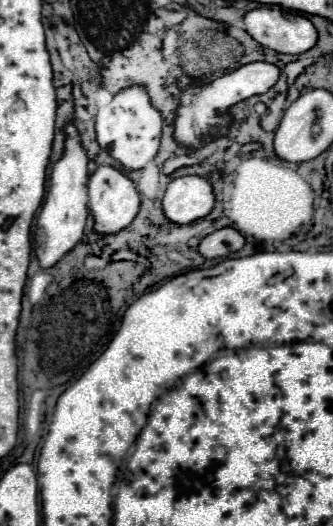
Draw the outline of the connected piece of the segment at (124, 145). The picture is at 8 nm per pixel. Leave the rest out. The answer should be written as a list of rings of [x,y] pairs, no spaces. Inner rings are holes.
[[[128,86],[120,90],[110,104],[96,114],[96,136],[98,144],[108,150],[128,170],[144,168],[158,152],[162,138],[162,114],[152,106],[144,86]]]

